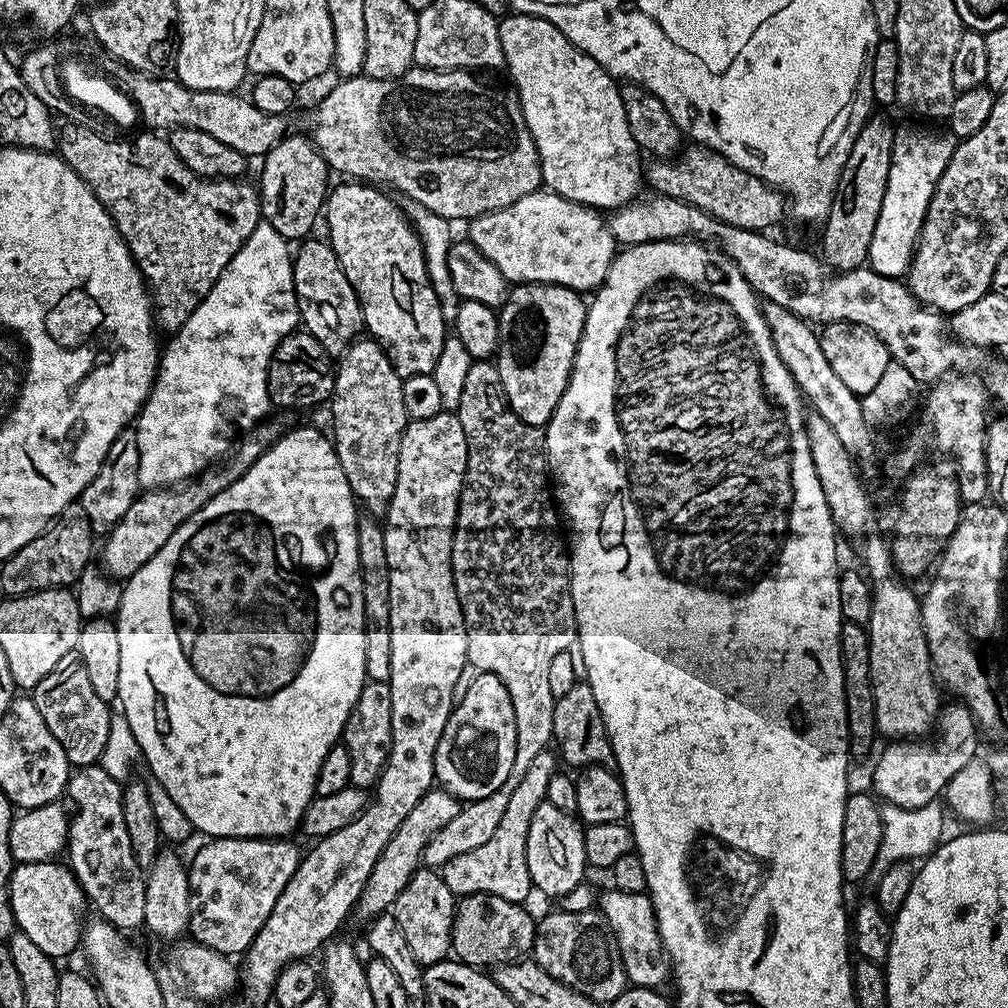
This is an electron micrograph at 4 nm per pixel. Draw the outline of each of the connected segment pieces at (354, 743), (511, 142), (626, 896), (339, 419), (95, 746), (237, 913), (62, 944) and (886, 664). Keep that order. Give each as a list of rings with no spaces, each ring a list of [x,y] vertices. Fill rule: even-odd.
[[[365,682],[362,694],[358,694],[358,702],[352,707],[344,723],[342,742],[346,750],[350,750],[351,787],[375,789],[382,770],[388,764],[392,746],[392,703],[388,682]]]
[[[413,66],[406,74],[402,74],[393,80],[375,80],[363,74],[349,76],[341,79],[341,84],[336,84],[324,96],[324,101],[317,106],[316,112],[308,116],[307,135],[310,137],[316,149],[322,154],[329,169],[333,173],[341,172],[341,177],[351,178],[356,182],[375,182],[380,186],[387,186],[389,189],[397,188],[402,197],[421,203],[426,209],[442,218],[457,222],[471,222],[478,216],[485,216],[487,212],[497,212],[514,202],[518,198],[526,198],[526,194],[537,191],[541,187],[540,178],[540,155],[536,149],[534,138],[524,121],[524,115],[520,112],[520,105],[515,99],[505,100],[500,92],[492,88],[486,88],[475,80],[473,73],[468,70],[458,72],[437,72],[434,68],[417,68]]]
[[[609,887],[607,891],[600,896],[598,910],[604,915],[614,934],[629,985],[659,989],[660,983],[669,979],[670,965],[668,957],[664,955],[664,943],[658,934],[652,899],[648,897],[647,891],[619,892],[613,887]]]
[[[357,338],[348,345],[344,355],[339,357],[335,365],[336,385],[332,391],[330,409],[332,408],[332,432],[336,457],[342,466],[342,474],[346,474],[346,482],[352,495],[362,505],[369,517],[380,518],[390,506],[390,498],[394,498],[394,486],[398,482],[398,446],[402,446],[402,434],[408,425],[406,402],[402,402],[402,386],[404,380],[394,370],[390,358],[380,345],[371,338]]]
[[[75,652],[66,654],[38,686],[31,689],[31,698],[38,706],[38,714],[50,726],[50,734],[62,742],[62,750],[66,750],[69,765],[76,768],[87,768],[95,765],[100,759],[102,750],[106,750],[106,738],[110,738],[110,711],[109,701],[98,698],[94,694],[94,686],[90,677],[86,675],[86,666],[82,666],[82,658]]]
[[[222,836],[209,839],[188,868],[190,916],[188,932],[196,943],[232,958],[243,954],[266,922],[286,882],[298,870],[302,852],[288,838],[247,840]]]
[[[60,862],[17,863],[8,883],[8,897],[17,929],[33,940],[47,956],[61,958],[81,947],[86,897],[71,867],[56,863]]]
[[[866,537],[860,544],[860,560],[872,586],[872,613],[866,627],[877,733],[881,737],[892,736],[888,738],[923,737],[933,731],[939,717],[942,688],[932,666],[920,617],[920,600],[894,571],[892,549],[887,539]]]

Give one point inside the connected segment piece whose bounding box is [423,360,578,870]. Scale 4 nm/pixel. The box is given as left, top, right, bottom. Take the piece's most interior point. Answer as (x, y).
(511, 570)

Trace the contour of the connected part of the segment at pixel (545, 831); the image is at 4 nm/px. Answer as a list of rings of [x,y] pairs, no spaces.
[[[546,802],[534,810],[534,818],[530,818],[530,834],[526,834],[526,866],[530,870],[533,889],[544,896],[568,896],[584,880],[586,865],[584,863],[584,828],[581,821],[573,813],[558,810],[558,806],[550,806]]]

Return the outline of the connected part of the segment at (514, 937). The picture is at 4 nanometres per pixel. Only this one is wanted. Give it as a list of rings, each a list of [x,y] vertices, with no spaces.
[[[470,894],[457,903],[456,917],[452,923],[451,955],[463,964],[481,970],[527,957],[536,937],[537,921],[527,912],[524,904],[515,904],[506,898]]]

